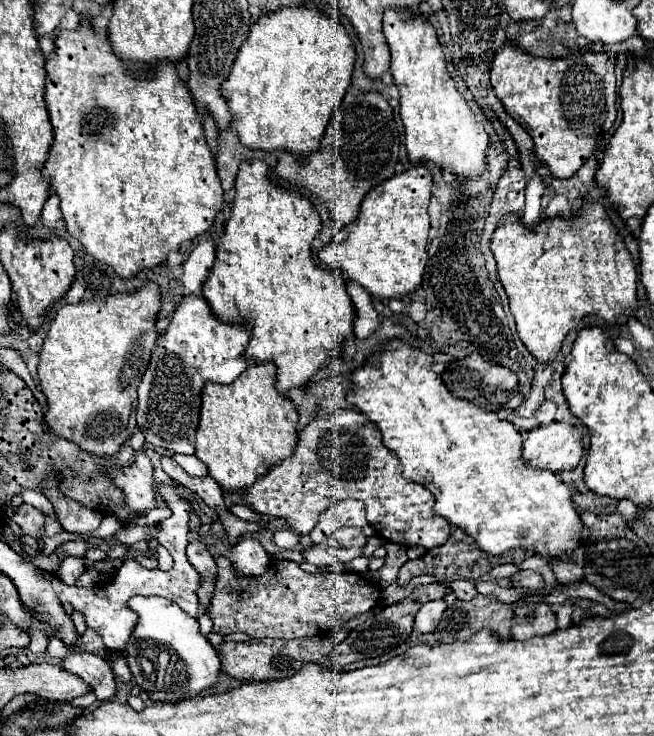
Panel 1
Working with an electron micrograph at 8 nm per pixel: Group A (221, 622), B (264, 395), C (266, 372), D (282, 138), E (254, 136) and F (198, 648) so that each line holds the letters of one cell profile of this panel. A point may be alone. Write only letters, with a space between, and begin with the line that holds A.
A
B C
D E
F

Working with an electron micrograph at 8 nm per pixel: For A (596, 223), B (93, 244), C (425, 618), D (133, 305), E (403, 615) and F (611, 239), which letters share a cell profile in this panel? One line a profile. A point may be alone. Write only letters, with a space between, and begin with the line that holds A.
A F
B
C
D
E

